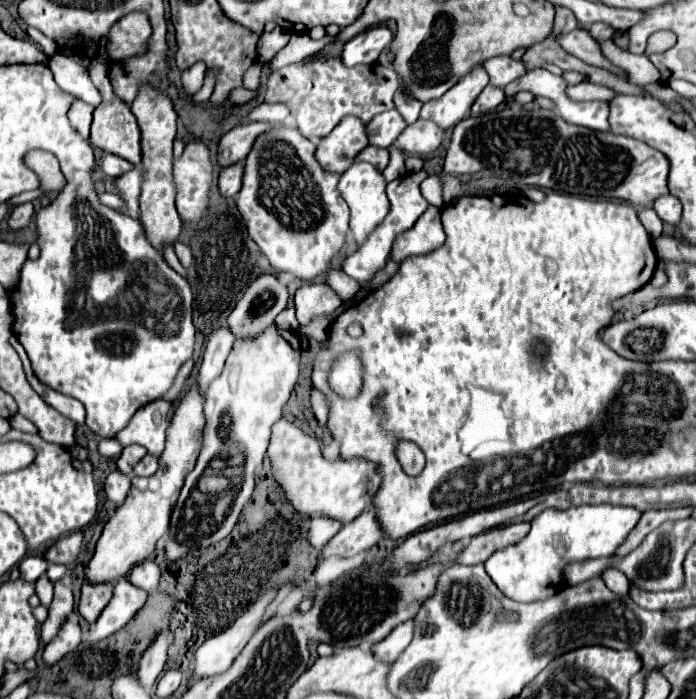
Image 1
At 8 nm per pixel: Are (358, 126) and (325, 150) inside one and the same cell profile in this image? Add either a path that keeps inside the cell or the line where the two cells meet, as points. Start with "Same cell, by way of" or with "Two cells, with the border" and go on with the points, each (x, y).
Same cell, by way of (347, 128)

